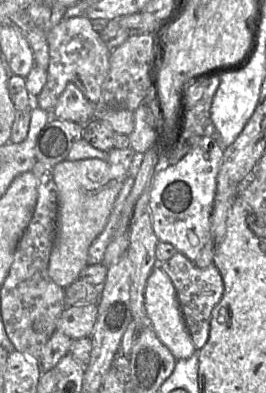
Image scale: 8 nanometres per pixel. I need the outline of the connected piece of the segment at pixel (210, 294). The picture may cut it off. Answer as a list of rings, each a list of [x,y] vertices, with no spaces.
[[[177,252],[169,260],[159,263],[171,279],[177,293],[181,311],[196,350],[200,350],[207,342],[210,329],[212,309],[223,296],[224,284],[218,268],[212,263],[206,268],[198,268],[184,254]]]

